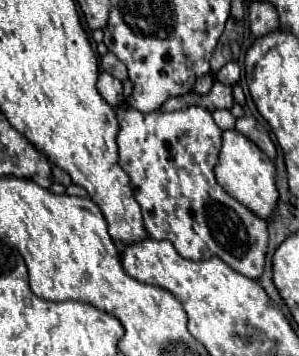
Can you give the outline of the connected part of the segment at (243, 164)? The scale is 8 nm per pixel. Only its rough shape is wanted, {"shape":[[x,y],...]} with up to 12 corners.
{"shape":[[237,130],[215,168],[225,192],[263,220],[279,200],[275,164]]}

